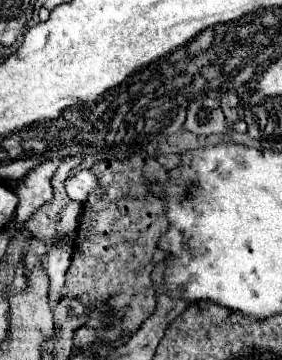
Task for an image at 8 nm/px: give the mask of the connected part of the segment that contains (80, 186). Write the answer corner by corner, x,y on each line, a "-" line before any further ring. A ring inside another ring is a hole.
78,171
66,181
66,193
76,201
84,203
90,193
100,193
100,183
92,171

